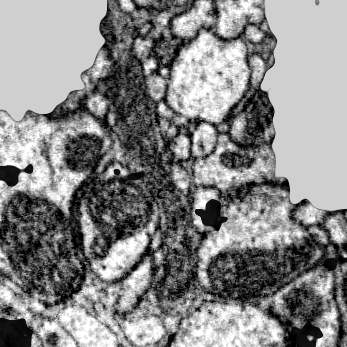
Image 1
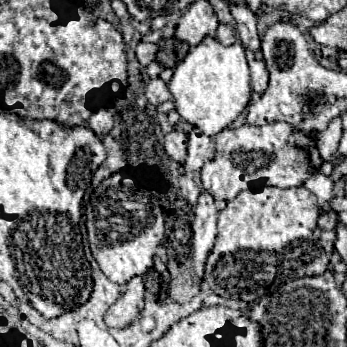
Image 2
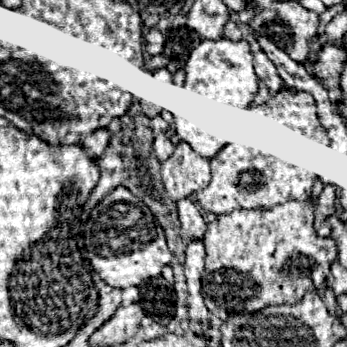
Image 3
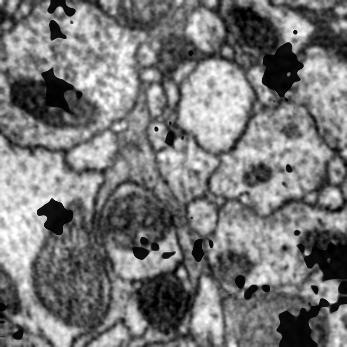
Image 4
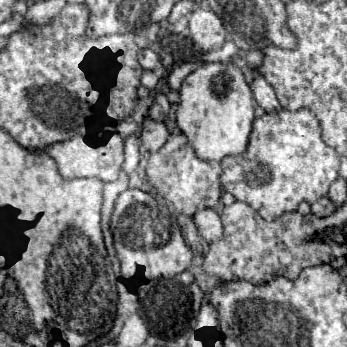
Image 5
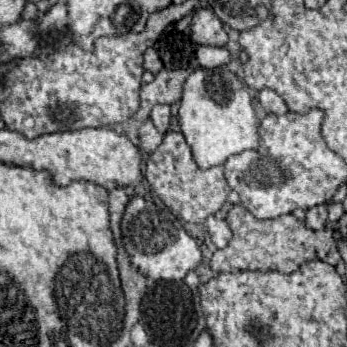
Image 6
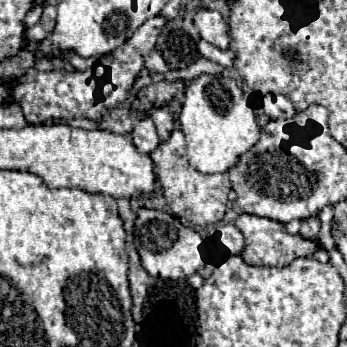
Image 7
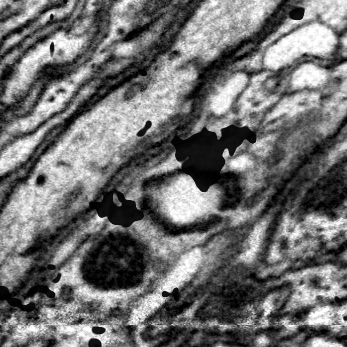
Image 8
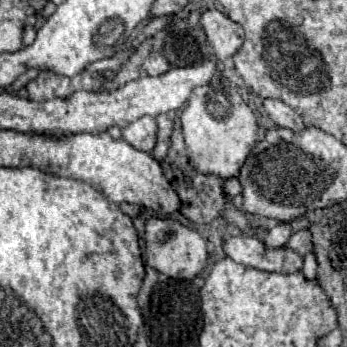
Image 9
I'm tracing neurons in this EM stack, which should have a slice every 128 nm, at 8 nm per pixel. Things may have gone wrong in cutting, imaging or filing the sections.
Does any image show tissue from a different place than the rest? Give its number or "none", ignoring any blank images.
8

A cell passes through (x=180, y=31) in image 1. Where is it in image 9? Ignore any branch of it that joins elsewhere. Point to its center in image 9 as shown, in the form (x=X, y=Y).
(x=225, y=36)

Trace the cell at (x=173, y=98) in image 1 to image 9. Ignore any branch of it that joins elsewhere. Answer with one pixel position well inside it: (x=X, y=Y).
(x=219, y=132)

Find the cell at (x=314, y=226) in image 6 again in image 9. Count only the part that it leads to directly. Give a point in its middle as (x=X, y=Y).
(x=300, y=242)

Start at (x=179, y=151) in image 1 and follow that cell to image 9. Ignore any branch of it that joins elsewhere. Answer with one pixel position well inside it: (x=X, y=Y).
(x=142, y=134)

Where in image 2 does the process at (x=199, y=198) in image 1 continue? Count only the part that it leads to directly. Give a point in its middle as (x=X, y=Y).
(x=204, y=227)

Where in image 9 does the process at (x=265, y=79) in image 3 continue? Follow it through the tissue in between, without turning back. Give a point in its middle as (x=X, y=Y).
(x=281, y=113)

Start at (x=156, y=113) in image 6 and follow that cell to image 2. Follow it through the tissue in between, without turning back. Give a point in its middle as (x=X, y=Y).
(x=157, y=91)

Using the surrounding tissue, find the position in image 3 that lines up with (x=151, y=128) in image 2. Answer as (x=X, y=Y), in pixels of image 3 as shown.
(x=147, y=134)

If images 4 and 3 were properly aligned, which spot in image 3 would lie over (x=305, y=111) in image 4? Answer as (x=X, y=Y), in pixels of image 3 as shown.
(x=311, y=100)

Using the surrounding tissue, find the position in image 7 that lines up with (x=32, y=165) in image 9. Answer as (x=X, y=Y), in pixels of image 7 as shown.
(x=32, y=165)

